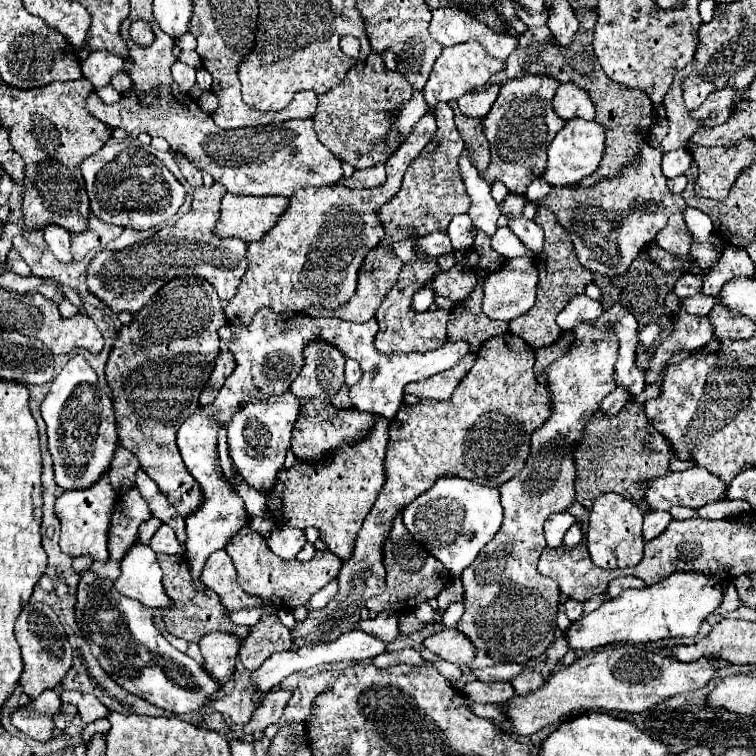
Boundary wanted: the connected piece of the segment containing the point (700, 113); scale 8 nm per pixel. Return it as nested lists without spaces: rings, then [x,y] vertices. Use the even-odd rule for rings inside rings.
[[[722,88],[722,90],[716,90],[712,92],[704,104],[700,108],[696,108],[692,112],[692,116],[696,120],[702,120],[704,126],[718,126],[718,124],[724,124],[730,116],[730,104],[738,98],[740,94],[734,92],[732,88]],[[708,116],[714,116],[714,118],[708,118]]]

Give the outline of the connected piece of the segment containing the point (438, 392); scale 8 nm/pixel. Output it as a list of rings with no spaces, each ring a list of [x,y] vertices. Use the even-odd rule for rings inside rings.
[[[470,354],[466,356],[466,360],[460,360],[454,368],[446,370],[446,372],[440,372],[436,376],[430,376],[426,380],[420,380],[420,382],[412,382],[412,384],[406,384],[404,392],[406,394],[414,394],[418,398],[432,398],[432,400],[446,400],[452,396],[454,388],[460,384],[460,380],[468,374],[468,370],[474,366],[474,360],[476,356]]]

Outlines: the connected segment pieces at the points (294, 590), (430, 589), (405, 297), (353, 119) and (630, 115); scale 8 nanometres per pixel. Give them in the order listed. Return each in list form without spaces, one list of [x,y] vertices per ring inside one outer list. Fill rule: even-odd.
[[[244,524],[236,532],[236,536],[230,538],[230,542],[226,544],[224,550],[232,556],[232,562],[238,570],[240,586],[248,594],[260,596],[282,610],[294,610],[298,606],[304,606],[312,598],[312,594],[318,592],[320,588],[324,588],[330,582],[330,578],[336,578],[342,568],[342,560],[338,556],[334,556],[332,552],[316,552],[316,556],[310,562],[280,560],[268,548],[266,538],[258,532],[254,532],[248,524]]]
[[[396,516],[390,538],[384,544],[384,564],[386,564],[386,590],[380,596],[366,602],[366,608],[374,614],[394,612],[402,616],[404,612],[412,612],[416,604],[436,598],[442,592],[442,588],[448,586],[452,580],[450,570],[410,536],[408,528],[402,522],[402,516]]]
[[[418,254],[418,260],[414,264],[404,264],[398,276],[398,282],[394,284],[394,288],[390,290],[390,294],[386,296],[386,300],[382,302],[382,306],[376,312],[376,320],[380,324],[380,330],[376,334],[376,348],[380,352],[428,352],[434,348],[440,348],[448,342],[447,323],[449,320],[449,311],[437,308],[435,310],[427,310],[426,312],[414,312],[410,308],[410,300],[414,296],[414,292],[422,286],[426,286],[434,274],[438,272],[436,262],[430,256]]]
[[[372,52],[364,62],[358,62],[352,66],[338,84],[338,88],[332,88],[330,92],[324,92],[318,96],[318,108],[314,114],[314,128],[318,134],[318,140],[342,162],[348,162],[352,168],[370,168],[378,162],[386,162],[390,154],[398,150],[398,132],[394,128],[394,116],[396,112],[412,98],[412,88],[410,84],[402,82],[400,72],[390,72],[384,64],[378,52]]]
[[[576,10],[576,18],[580,22],[580,28],[574,36],[574,40],[566,46],[566,48],[558,48],[556,40],[548,40],[546,44],[542,44],[538,48],[538,56],[534,62],[524,64],[526,72],[530,74],[548,74],[554,76],[558,82],[574,82],[580,88],[586,88],[596,104],[596,120],[600,124],[606,124],[608,128],[608,136],[606,136],[606,156],[598,168],[598,172],[594,172],[594,176],[590,176],[590,180],[582,180],[576,186],[592,186],[594,182],[608,178],[608,176],[616,176],[622,168],[622,164],[630,162],[632,156],[636,156],[638,146],[644,144],[650,138],[650,128],[652,128],[652,102],[644,92],[638,92],[634,88],[626,88],[614,80],[610,80],[602,68],[598,68],[598,60],[594,56],[592,50],[592,30],[596,24],[596,10]]]

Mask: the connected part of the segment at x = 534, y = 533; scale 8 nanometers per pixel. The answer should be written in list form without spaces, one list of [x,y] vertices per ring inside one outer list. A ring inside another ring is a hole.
[[[580,322],[574,330],[574,344],[572,348],[556,362],[552,362],[544,374],[546,374],[546,388],[552,398],[550,418],[534,432],[532,436],[532,454],[528,456],[524,468],[518,476],[508,480],[504,486],[500,486],[502,494],[502,506],[504,506],[504,522],[498,534],[482,552],[478,554],[478,560],[470,564],[460,576],[464,586],[464,614],[458,622],[458,630],[466,634],[476,650],[486,652],[496,662],[528,662],[540,654],[554,642],[556,638],[556,614],[558,614],[558,598],[560,590],[554,580],[542,576],[538,572],[538,558],[542,550],[546,548],[544,540],[544,520],[554,514],[566,510],[574,502],[574,460],[570,460],[570,444],[582,436],[582,428],[590,420],[590,416],[598,410],[604,396],[608,396],[616,388],[614,380],[614,364],[618,360],[618,340],[614,328],[608,324],[606,328],[594,328],[590,322]]]

